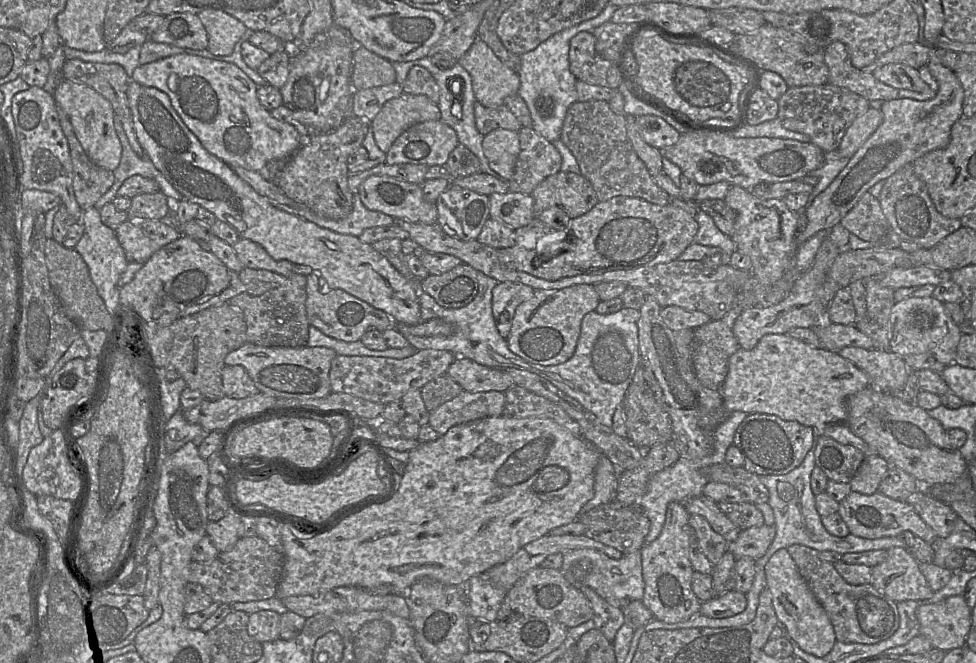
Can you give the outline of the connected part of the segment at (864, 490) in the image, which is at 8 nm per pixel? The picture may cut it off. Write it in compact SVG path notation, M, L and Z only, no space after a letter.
M866 456L849 482L851 490L864 495L876 493L889 467L890 464L881 456Z

